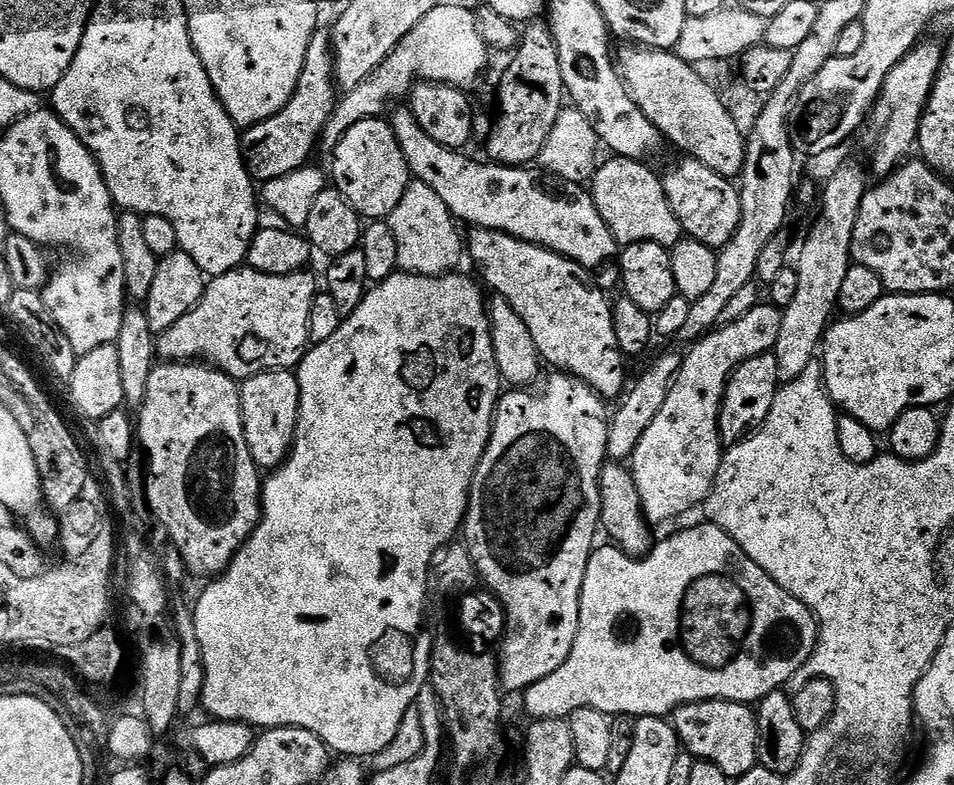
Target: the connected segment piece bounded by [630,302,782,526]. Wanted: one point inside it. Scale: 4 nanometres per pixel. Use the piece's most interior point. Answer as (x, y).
(676, 465)

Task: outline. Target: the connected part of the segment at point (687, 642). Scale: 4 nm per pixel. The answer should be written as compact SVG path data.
M701 522L693 528L684 528L681 532L673 534L669 540L664 540L655 545L646 556L627 556L621 548L615 546L597 547L593 551L590 562L586 566L586 578L582 582L582 594L580 595L580 621L578 622L578 638L574 638L574 650L570 650L570 658L550 674L550 678L542 678L542 682L534 682L522 694L524 708L529 712L532 720L545 720L551 716L567 718L574 710L579 708L593 708L602 710L609 716L663 716L676 711L682 704L693 704L703 700L729 700L739 704L755 705L771 694L783 689L790 678L802 669L803 664L812 657L815 650L818 625L816 617L794 594L782 590L762 566L758 566L740 549L738 542L730 538L718 526Z

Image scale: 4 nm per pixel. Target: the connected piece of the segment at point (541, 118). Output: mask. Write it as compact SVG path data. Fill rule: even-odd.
M532 22L525 28L500 80L500 105L488 136L489 157L509 166L528 166L539 161L542 146L546 146L546 138L550 138L550 130L554 130L554 122L558 122L558 114L566 106L562 62L558 62L551 28L544 22Z

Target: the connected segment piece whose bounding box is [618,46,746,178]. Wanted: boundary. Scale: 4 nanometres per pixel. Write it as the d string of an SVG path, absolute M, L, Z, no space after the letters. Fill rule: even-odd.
M624 46L618 52L618 71L624 79L628 93L638 102L642 114L654 122L665 141L668 140L676 148L681 148L681 153L687 154L691 159L702 162L702 166L710 166L719 176L729 178L739 177L744 169L744 146L746 137L738 132L737 123L730 116L729 111L722 106L722 96L708 80L699 76L693 65L683 61L675 51L662 48L641 48L639 46Z

